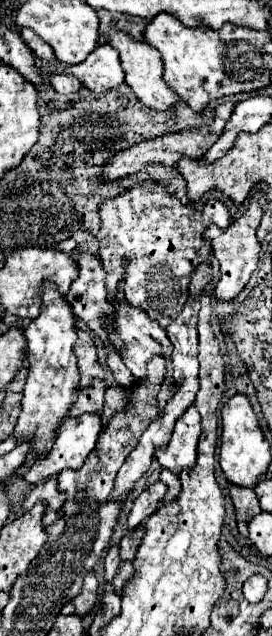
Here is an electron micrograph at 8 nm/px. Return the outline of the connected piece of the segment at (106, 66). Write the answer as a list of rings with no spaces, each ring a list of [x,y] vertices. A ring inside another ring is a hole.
[[[102,44],[98,46],[82,64],[78,66],[66,66],[66,68],[42,68],[44,76],[52,76],[52,74],[68,74],[68,76],[76,76],[82,86],[88,86],[94,92],[102,92],[102,90],[112,90],[118,84],[122,84],[124,80],[124,70],[120,66],[120,58],[118,52],[108,46]]]

